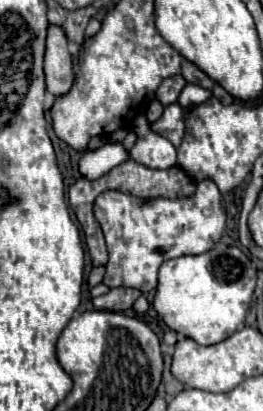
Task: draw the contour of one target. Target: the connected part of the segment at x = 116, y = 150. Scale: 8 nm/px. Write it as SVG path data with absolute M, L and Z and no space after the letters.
M104 144L94 152L82 154L80 174L88 180L96 180L104 176L104 172L110 172L116 164L122 164L124 160L128 160L128 152L122 148L122 144Z

